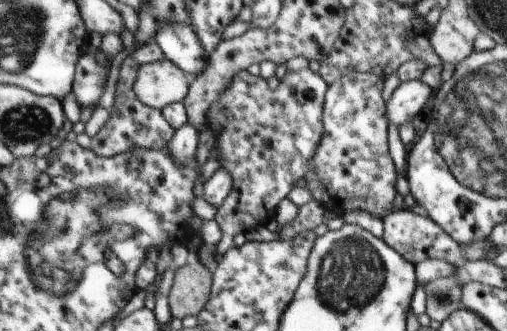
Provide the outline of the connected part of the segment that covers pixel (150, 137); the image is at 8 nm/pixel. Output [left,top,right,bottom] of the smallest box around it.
[90,55,175,157]

